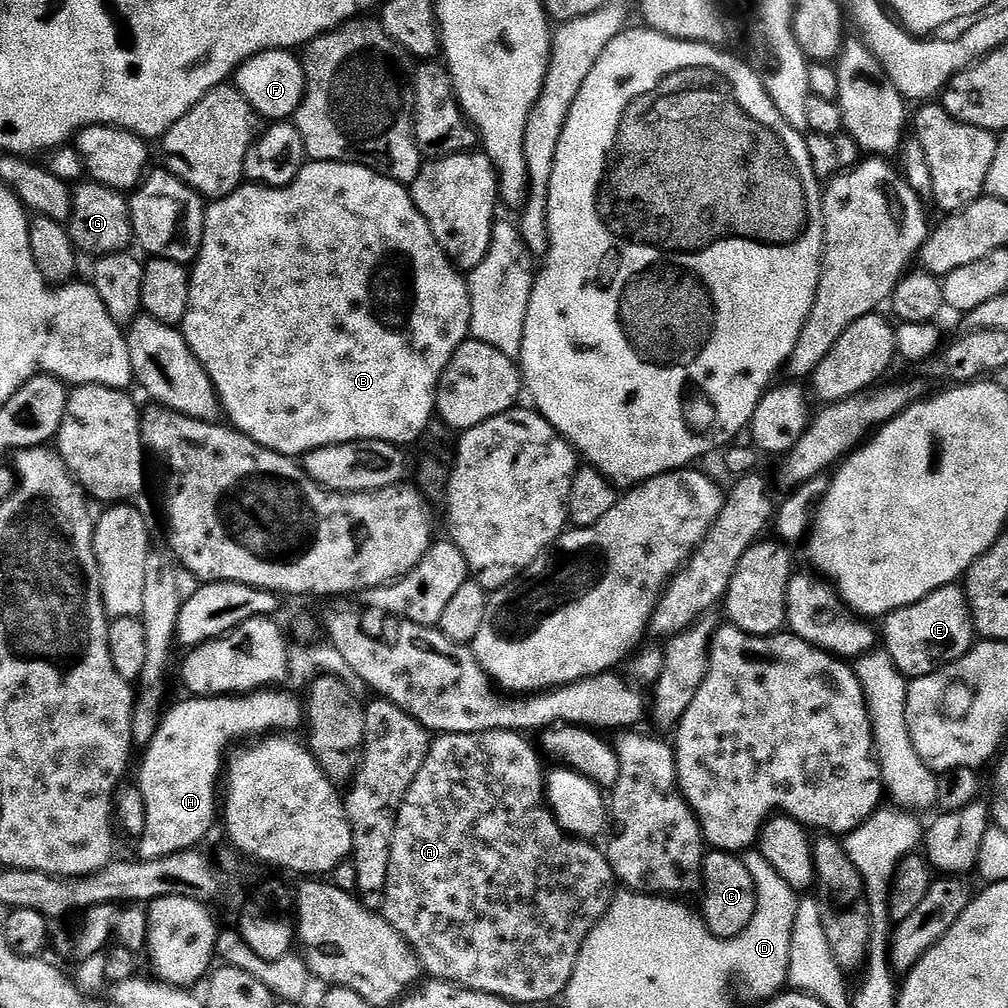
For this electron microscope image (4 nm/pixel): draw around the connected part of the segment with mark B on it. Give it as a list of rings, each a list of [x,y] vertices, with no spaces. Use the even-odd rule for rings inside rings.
[[[313,160],[305,163],[299,174],[296,175],[296,179],[284,188],[265,188],[262,184],[248,182],[237,188],[235,192],[231,192],[229,196],[223,196],[221,200],[211,201],[206,208],[206,226],[204,227],[204,237],[202,238],[202,250],[191,265],[190,275],[192,278],[190,282],[190,302],[184,315],[182,331],[190,350],[198,358],[198,362],[202,362],[202,366],[208,371],[208,376],[214,382],[226,420],[228,416],[227,423],[235,428],[237,432],[246,434],[251,440],[261,444],[263,448],[269,448],[283,456],[303,458],[309,452],[319,448],[345,444],[346,442],[358,442],[359,440],[388,440],[391,444],[399,444],[401,446],[415,445],[419,441],[420,435],[428,429],[428,425],[433,423],[434,413],[436,412],[436,392],[440,389],[440,379],[450,362],[450,358],[454,358],[458,346],[462,346],[470,336],[471,300],[468,293],[468,281],[462,275],[461,269],[457,268],[448,259],[448,256],[442,250],[442,246],[438,246],[438,238],[434,238],[434,230],[430,230],[426,218],[422,218],[418,206],[414,206],[411,191],[396,180],[386,178],[361,164]]]

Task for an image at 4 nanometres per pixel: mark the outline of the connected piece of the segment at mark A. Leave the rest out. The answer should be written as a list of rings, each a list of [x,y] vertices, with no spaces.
[[[490,730],[474,734],[440,734],[428,745],[426,762],[418,770],[410,790],[396,816],[396,829],[390,846],[390,870],[386,878],[382,915],[416,952],[420,967],[429,977],[447,980],[475,992],[485,992],[512,1001],[513,1005],[544,1004],[547,1000],[563,997],[568,989],[578,954],[584,939],[608,912],[612,898],[618,891],[618,881],[607,855],[595,848],[595,843],[567,835],[548,807],[546,768],[540,765],[541,753],[532,749],[527,735],[506,730]]]

